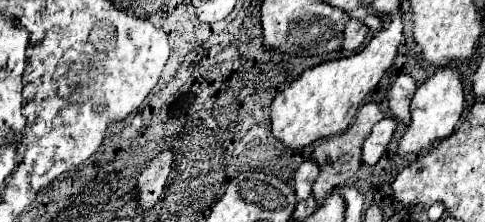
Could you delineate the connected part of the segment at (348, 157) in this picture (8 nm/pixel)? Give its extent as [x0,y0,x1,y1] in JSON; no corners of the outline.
[312,102,384,206]

